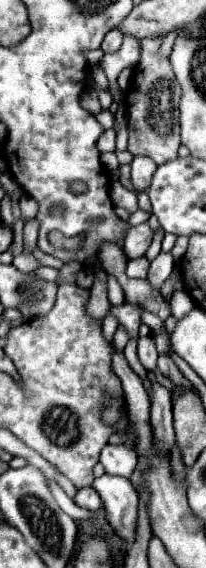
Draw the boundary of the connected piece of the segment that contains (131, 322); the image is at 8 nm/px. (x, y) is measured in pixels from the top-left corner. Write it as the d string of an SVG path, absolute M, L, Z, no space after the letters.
M122 304L122 306L112 308L112 314L118 318L118 322L128 328L130 338L138 338L138 328L142 324L142 320L140 320L142 310L144 308L140 304Z

